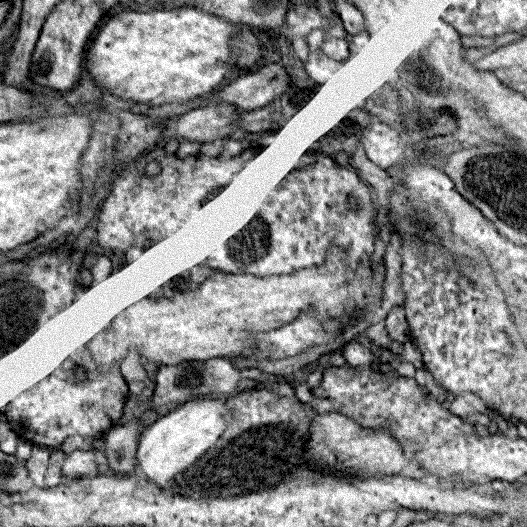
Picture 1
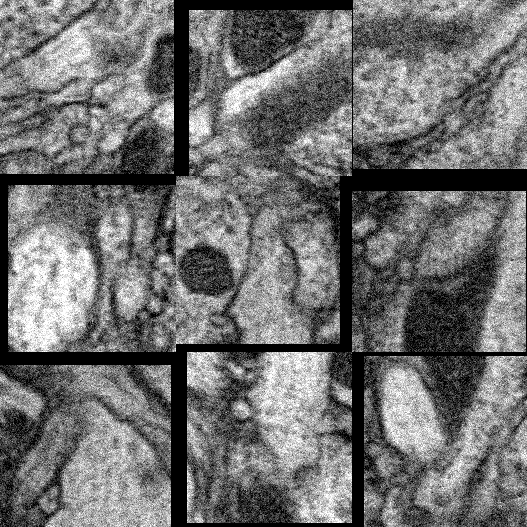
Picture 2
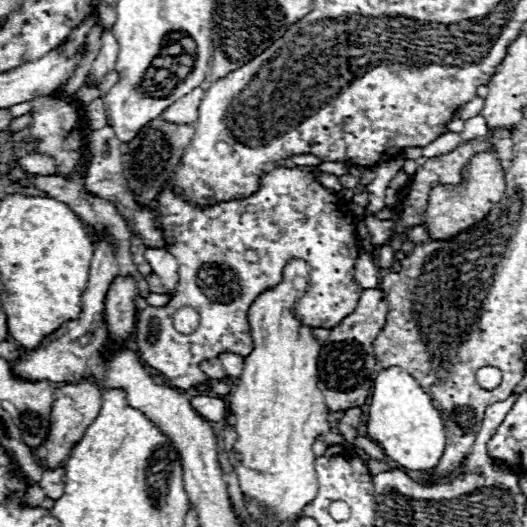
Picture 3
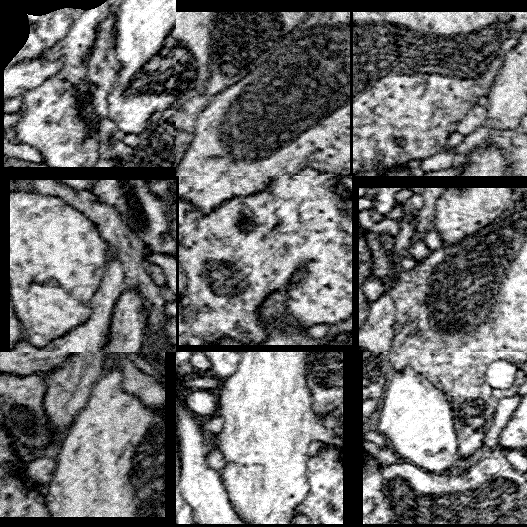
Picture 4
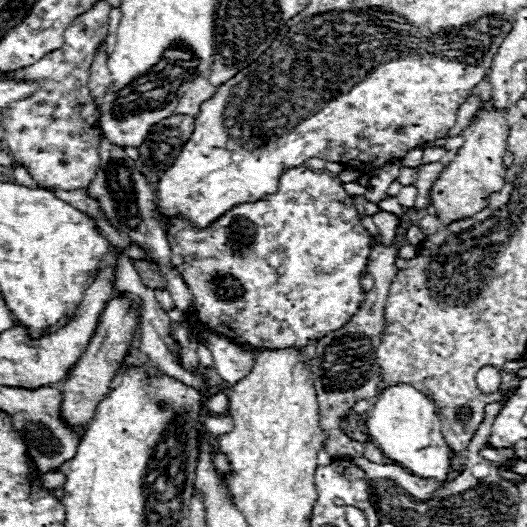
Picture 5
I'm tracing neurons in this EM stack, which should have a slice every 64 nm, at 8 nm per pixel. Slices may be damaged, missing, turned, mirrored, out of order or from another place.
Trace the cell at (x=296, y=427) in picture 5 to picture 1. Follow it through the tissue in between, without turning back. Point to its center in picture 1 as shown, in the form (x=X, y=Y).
(x=212, y=323)

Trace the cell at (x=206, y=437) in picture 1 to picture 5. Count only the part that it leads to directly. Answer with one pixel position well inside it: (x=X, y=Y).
(x=404, y=422)

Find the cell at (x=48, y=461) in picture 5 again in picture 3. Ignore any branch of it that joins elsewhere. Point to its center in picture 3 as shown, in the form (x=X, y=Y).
(x=30, y=404)

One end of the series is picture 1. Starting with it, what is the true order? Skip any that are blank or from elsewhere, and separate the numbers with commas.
1, 2, 3, 4, 5

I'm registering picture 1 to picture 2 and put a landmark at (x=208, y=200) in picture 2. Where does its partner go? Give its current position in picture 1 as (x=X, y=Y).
(x=312, y=216)

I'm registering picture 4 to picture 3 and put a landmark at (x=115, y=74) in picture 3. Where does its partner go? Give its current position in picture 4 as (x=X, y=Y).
(x=119, y=65)

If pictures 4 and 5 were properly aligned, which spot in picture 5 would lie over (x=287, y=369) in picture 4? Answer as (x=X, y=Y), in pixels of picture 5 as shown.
(x=296, y=373)

